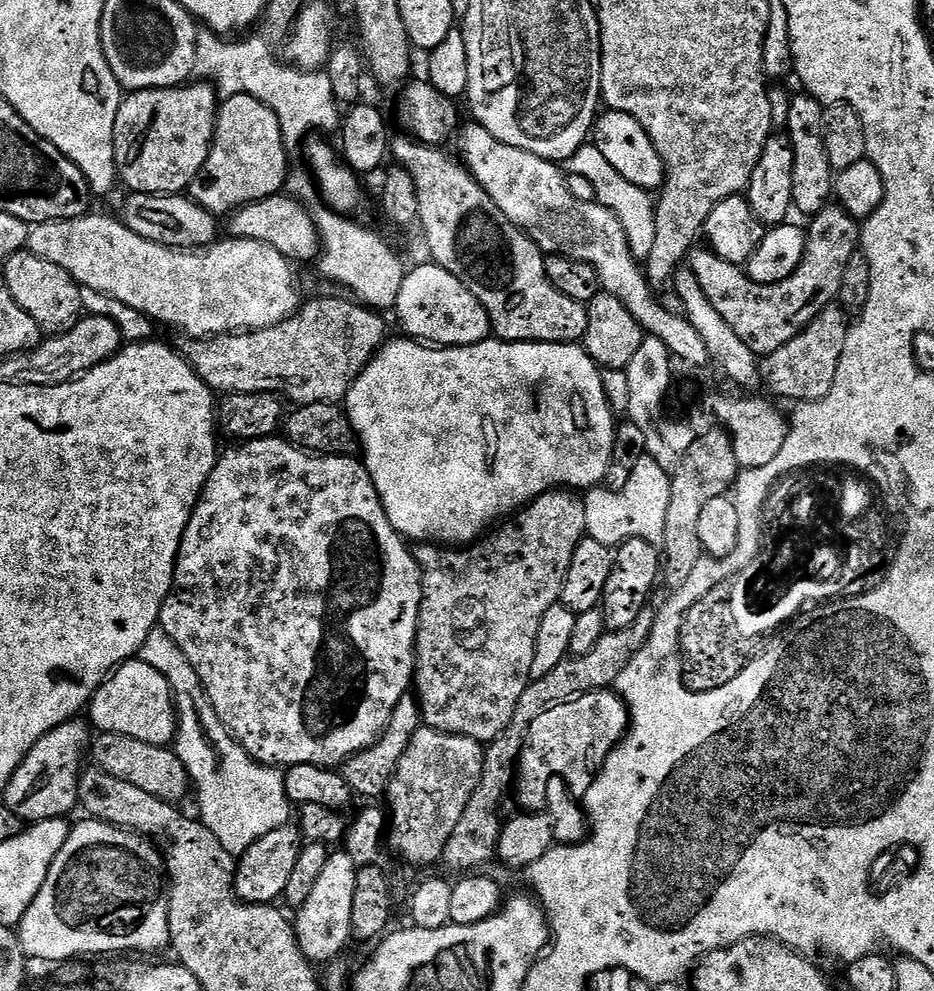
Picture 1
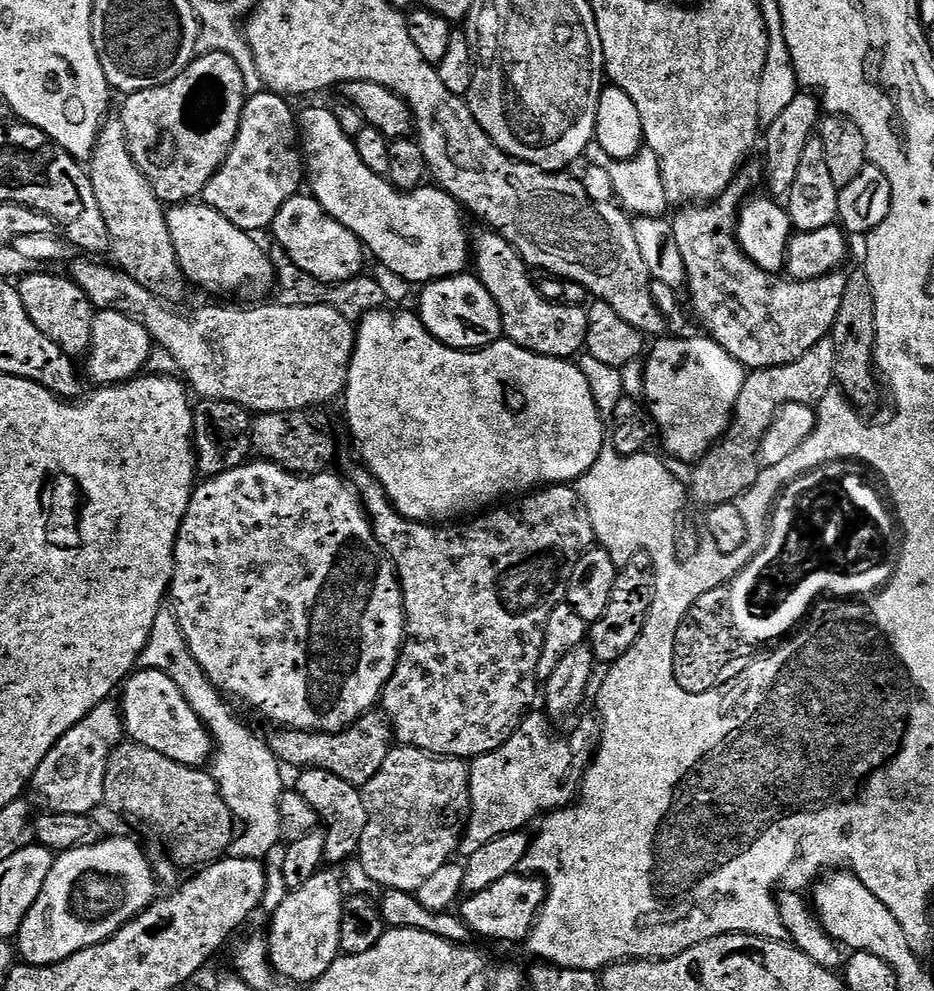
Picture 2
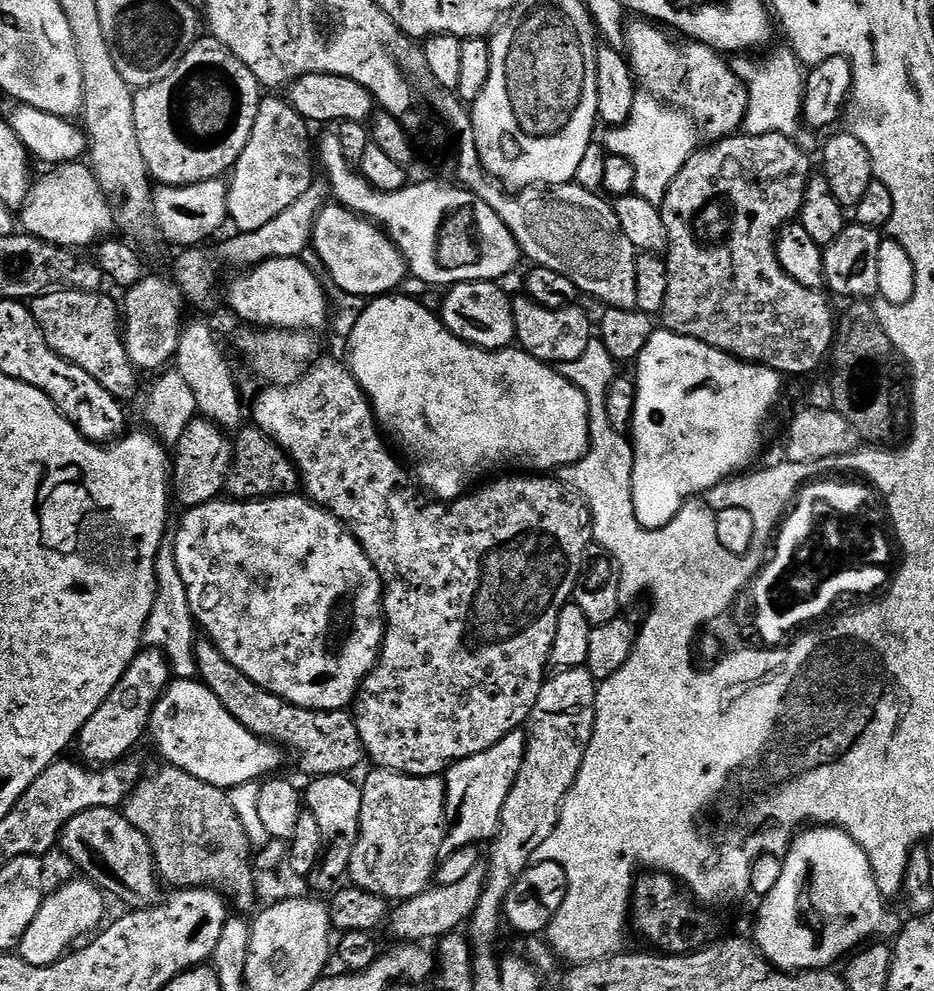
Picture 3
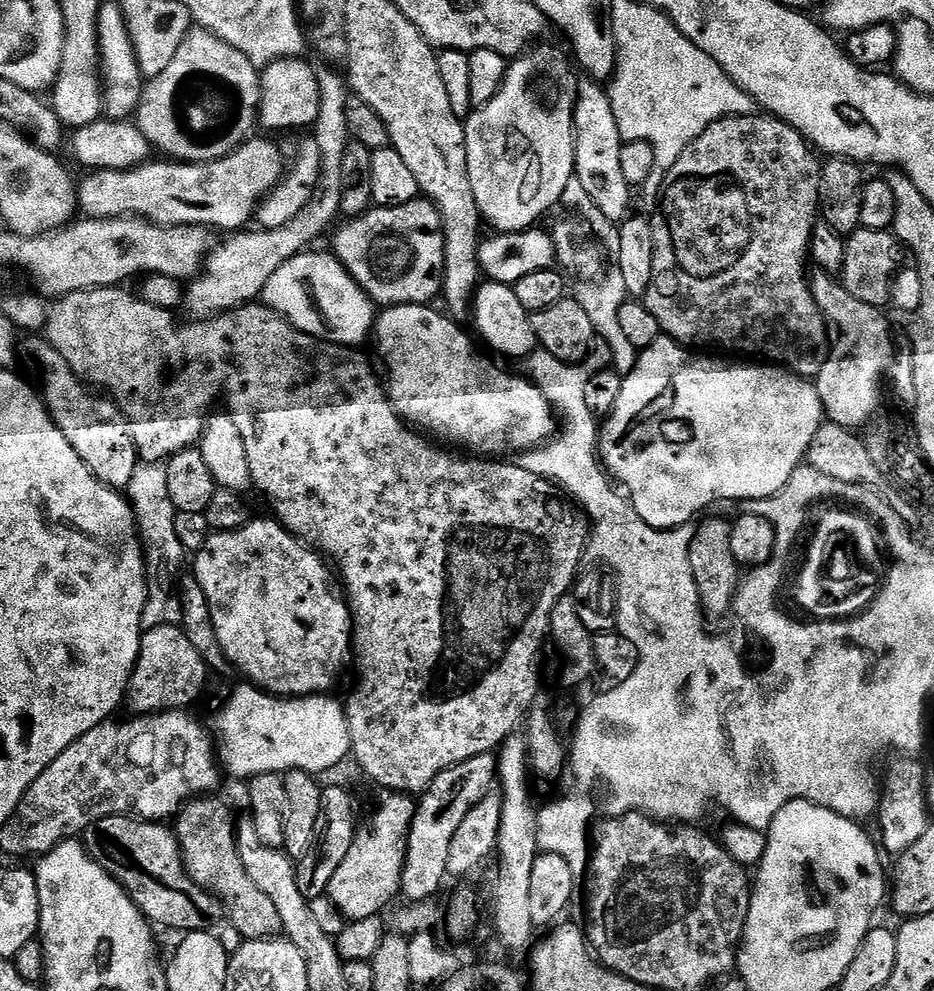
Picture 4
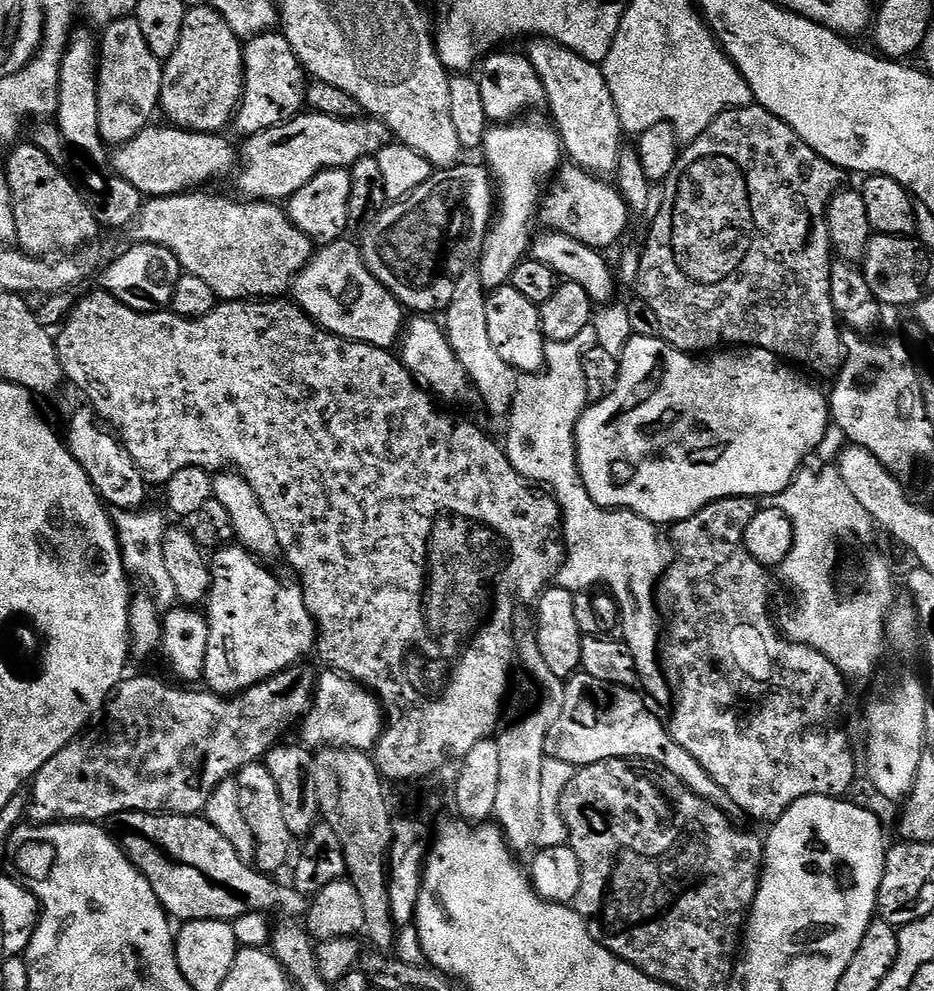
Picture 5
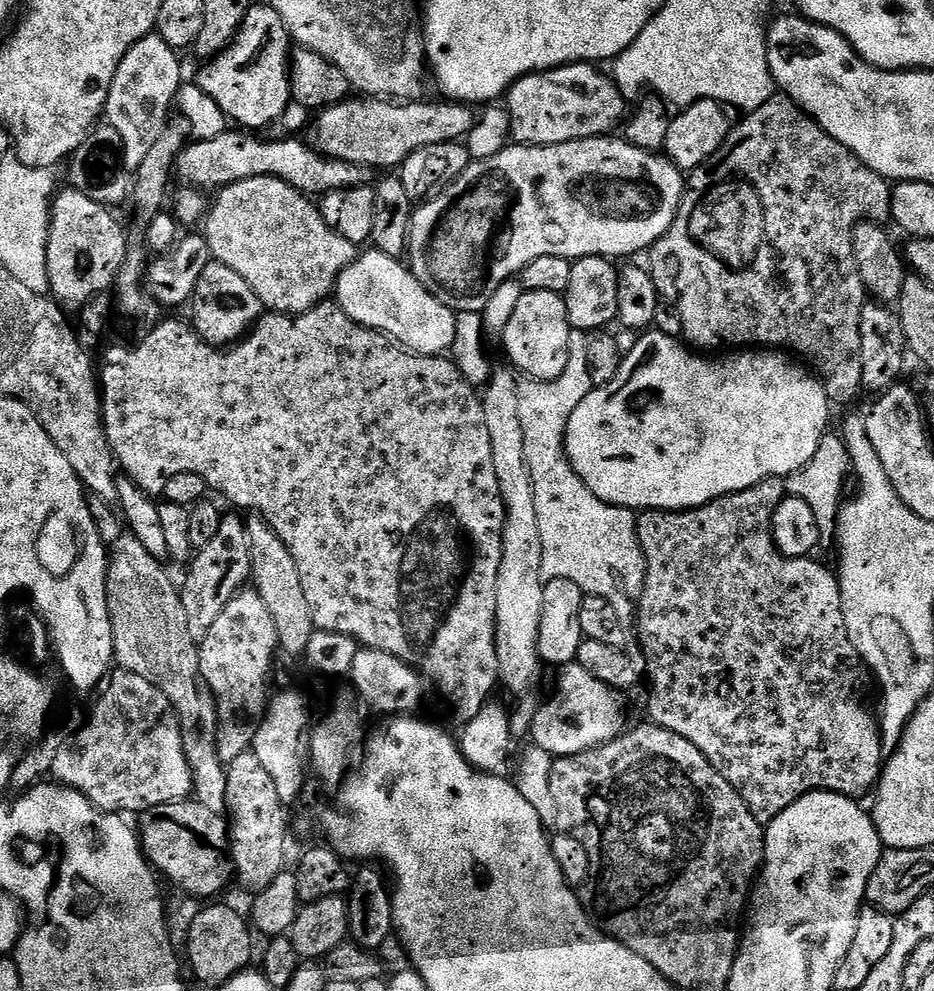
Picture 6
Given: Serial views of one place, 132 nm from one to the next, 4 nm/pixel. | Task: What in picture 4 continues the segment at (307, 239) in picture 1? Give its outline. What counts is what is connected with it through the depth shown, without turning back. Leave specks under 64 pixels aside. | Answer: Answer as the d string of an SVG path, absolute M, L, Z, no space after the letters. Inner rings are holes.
M417 198L406 202L406 206L394 206L393 208L377 208L373 207L372 212L368 212L365 216L360 216L357 220L352 220L349 224L341 223L335 229L336 232L336 248L334 247L334 255L339 260L340 265L346 269L360 285L360 289L368 295L377 305L380 306L395 306L397 304L428 304L428 292L432 292L436 288L436 279L445 275L446 269L444 266L444 222L440 219L440 212L436 205L427 198Z

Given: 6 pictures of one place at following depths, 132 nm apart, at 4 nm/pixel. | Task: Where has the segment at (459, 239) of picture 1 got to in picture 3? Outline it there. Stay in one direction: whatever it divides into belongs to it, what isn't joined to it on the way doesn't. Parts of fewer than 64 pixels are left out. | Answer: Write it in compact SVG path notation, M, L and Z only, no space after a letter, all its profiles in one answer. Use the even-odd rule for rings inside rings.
M520 294L512 300L512 317L516 327L515 343L535 360L542 360L549 366L569 364L588 349L594 340L594 324L588 321L580 306L566 308L543 308L527 296Z

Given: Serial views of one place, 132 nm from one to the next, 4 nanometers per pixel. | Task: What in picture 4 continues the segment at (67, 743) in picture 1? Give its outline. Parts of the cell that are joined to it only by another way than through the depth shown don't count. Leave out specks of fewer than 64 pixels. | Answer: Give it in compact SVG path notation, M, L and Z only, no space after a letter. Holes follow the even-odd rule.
M171 624L149 628L140 637L140 649L132 679L128 681L126 708L132 714L184 710L204 692L204 683L210 677L208 663L194 650L183 627Z

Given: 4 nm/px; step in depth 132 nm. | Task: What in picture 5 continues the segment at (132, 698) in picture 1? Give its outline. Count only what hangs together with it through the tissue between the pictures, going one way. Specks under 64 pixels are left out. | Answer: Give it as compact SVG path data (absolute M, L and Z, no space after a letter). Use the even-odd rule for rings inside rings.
M331 670L325 673L325 676L323 673L317 679L312 707L299 725L299 728L301 727L299 739L312 750L356 745L364 750L371 749L382 726L380 701L347 676L341 676L340 673Z

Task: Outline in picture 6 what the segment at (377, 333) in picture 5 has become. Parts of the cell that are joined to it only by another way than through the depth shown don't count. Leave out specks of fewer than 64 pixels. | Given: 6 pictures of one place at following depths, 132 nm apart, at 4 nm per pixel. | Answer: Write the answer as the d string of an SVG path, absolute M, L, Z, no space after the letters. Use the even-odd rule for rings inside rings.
M375 250L364 251L336 280L335 304L354 322L385 332L410 352L444 356L456 342L457 313L425 290L397 257Z

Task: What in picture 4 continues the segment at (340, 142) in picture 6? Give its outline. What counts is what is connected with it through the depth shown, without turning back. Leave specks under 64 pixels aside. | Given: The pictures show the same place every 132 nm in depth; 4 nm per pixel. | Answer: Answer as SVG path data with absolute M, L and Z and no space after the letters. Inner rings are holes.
M249 138L244 143L238 145L233 152L228 156L224 156L221 160L210 160L207 164L189 164L187 162L164 162L168 164L155 164L149 162L140 164L137 168L127 168L121 172L114 170L92 170L87 173L88 176L78 184L78 208L85 217L93 220L109 220L111 216L135 216L141 220L148 220L152 224L161 224L163 228L179 228L182 224L189 224L190 226L198 226L199 228L207 228L209 230L217 230L221 228L224 234L232 234L237 230L243 229L247 220L251 221L254 216L254 211L259 205L260 201L280 183L286 171L286 156L280 153L280 148L272 140L256 140L257 138Z

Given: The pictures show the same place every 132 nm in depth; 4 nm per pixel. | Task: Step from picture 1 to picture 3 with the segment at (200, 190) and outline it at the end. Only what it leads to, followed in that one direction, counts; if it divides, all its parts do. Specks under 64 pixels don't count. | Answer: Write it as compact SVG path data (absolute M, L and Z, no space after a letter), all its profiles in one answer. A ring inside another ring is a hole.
M261 99L258 106L258 114L254 118L254 126L250 130L250 138L246 142L246 150L238 158L236 167L231 169L230 177L226 184L228 192L227 219L237 225L239 231L249 232L258 230L258 226L266 226L270 218L278 218L286 206L290 206L295 200L303 196L310 187L312 178L312 162L314 166L314 148L308 145L309 121L303 120L287 99L268 100Z

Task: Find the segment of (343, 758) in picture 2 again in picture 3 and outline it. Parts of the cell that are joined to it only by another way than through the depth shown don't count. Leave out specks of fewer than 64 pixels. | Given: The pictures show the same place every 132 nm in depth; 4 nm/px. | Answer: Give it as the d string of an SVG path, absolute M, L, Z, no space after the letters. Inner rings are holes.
M207 638L197 639L194 654L196 675L200 683L211 690L214 698L218 698L218 702L222 702L222 706L246 730L279 746L287 755L289 752L296 759L297 766L305 772L305 777L352 774L360 760L365 759L351 711L315 712L312 708L299 708L262 690L250 682L250 678L246 678L238 666L230 666L230 662L226 662L226 658Z

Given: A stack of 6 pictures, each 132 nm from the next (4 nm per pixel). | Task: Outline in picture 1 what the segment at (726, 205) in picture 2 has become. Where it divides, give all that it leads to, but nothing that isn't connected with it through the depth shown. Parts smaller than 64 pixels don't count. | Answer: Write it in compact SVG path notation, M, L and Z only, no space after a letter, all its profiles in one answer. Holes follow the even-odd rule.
M842 207L825 208L811 217L809 224L812 225L806 228L808 241L798 270L777 284L755 284L741 265L726 262L707 246L697 247L687 257L687 267L692 269L694 278L698 278L706 298L710 298L710 306L726 318L730 330L734 330L758 358L786 346L790 338L797 336L823 308L839 297L842 274L846 274L850 258L860 248L861 225Z

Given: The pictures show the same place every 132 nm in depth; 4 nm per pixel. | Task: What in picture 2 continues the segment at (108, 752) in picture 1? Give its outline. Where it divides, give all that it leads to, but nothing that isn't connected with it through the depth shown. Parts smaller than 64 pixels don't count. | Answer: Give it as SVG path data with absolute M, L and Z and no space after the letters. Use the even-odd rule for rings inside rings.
M125 742L116 747L114 754L110 754L110 762L106 766L104 804L120 816L133 816L134 819L149 824L168 843L167 855L181 869L188 868L191 864L207 866L227 857L232 841L238 835L237 821L230 806L226 806L211 771L174 762L174 758L166 758L166 754L158 754L158 750L150 750L141 744Z

